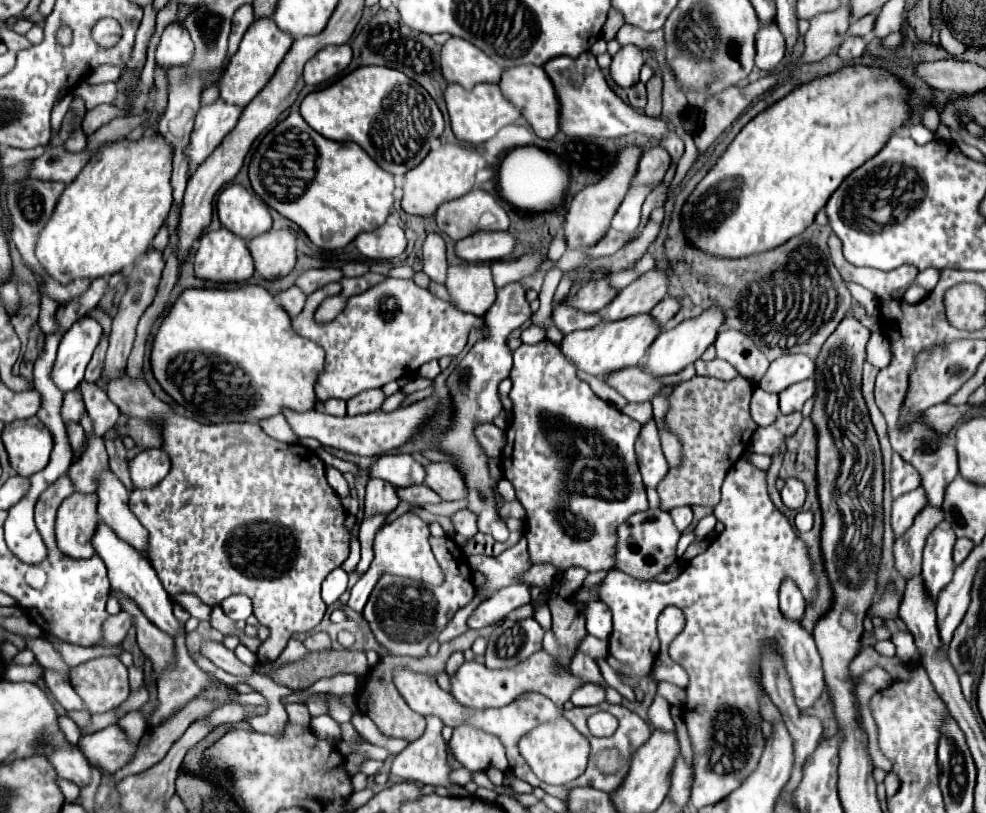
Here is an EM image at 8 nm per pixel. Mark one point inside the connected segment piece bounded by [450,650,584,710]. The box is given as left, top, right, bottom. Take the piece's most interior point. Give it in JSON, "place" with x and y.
{"place":[538,673]}

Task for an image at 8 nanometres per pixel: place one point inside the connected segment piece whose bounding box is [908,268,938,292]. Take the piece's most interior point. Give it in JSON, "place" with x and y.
{"place":[926,279]}

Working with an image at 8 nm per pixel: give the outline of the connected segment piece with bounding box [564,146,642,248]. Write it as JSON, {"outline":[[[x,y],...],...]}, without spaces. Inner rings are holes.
{"outline":[[[636,146],[620,150],[612,170],[598,184],[588,186],[574,196],[574,200],[566,212],[566,220],[564,220],[564,240],[566,240],[568,248],[590,248],[606,236],[620,202],[624,200],[624,196],[628,192],[628,186],[632,182],[632,174],[636,172],[640,154],[642,154],[640,148],[636,148]]]}

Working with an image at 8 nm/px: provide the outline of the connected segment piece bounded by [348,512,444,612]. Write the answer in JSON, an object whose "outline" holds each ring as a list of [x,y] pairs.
{"outline":[[[410,512],[396,518],[392,524],[384,526],[374,538],[374,560],[372,560],[368,572],[364,576],[360,576],[360,580],[350,590],[348,606],[356,612],[362,612],[368,596],[372,594],[374,586],[378,584],[378,580],[384,574],[396,574],[402,578],[422,580],[422,582],[440,586],[440,582],[444,582],[444,572],[440,570],[440,566],[438,566],[438,562],[428,546],[428,538],[430,538],[430,524],[424,522],[422,518],[418,518],[416,514],[410,514]]]}

